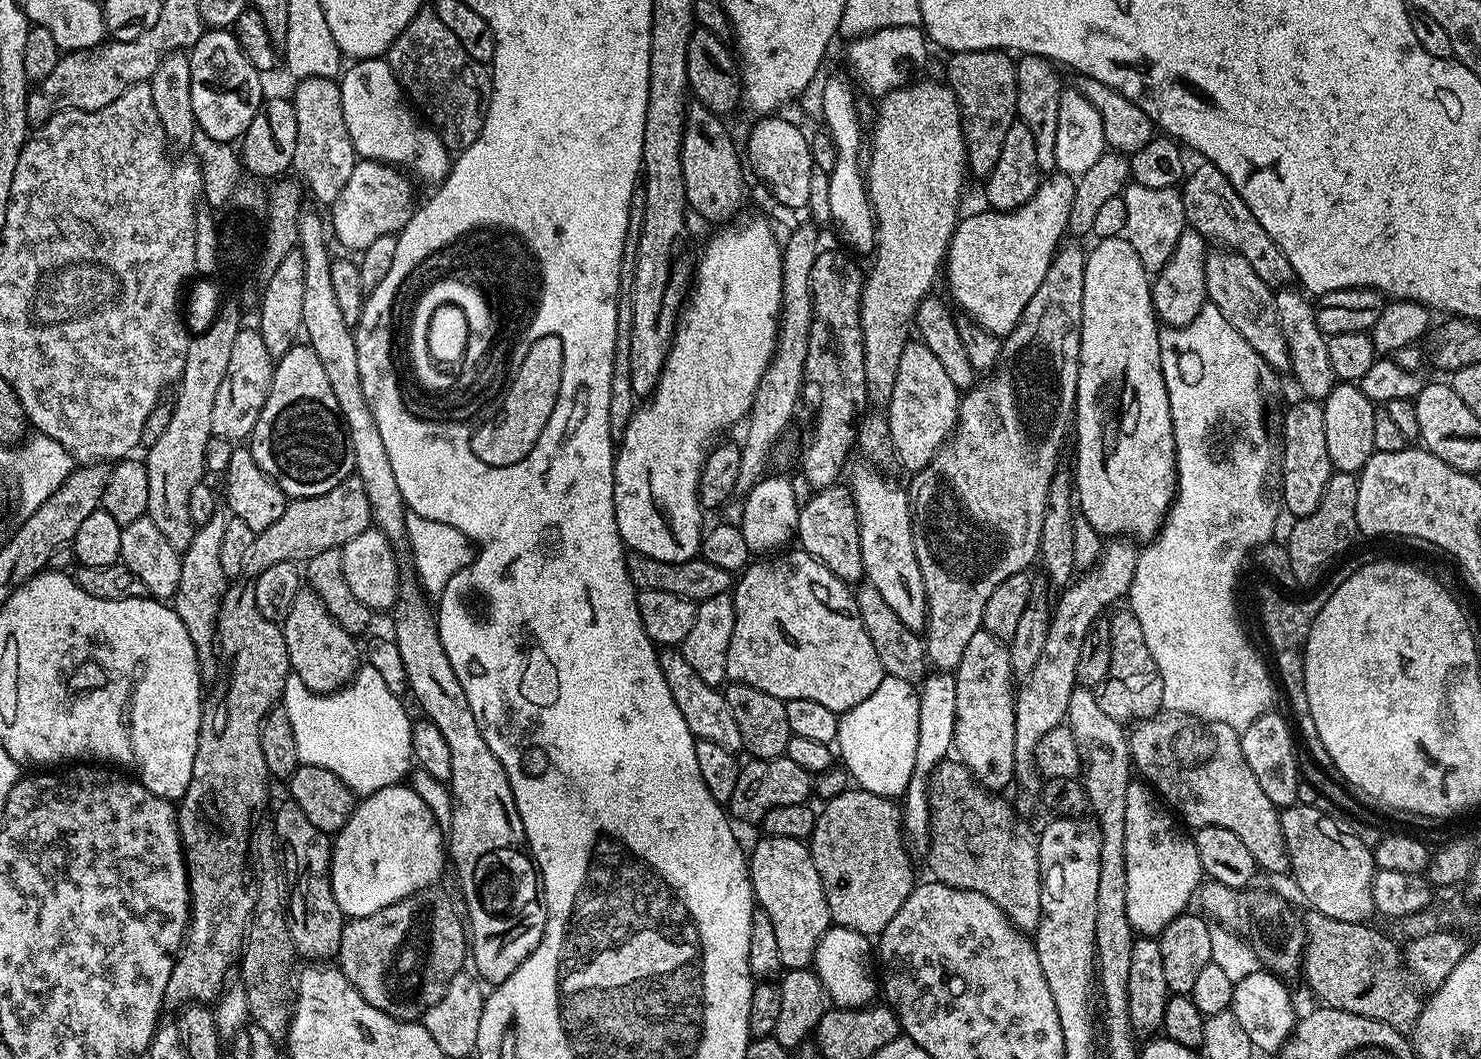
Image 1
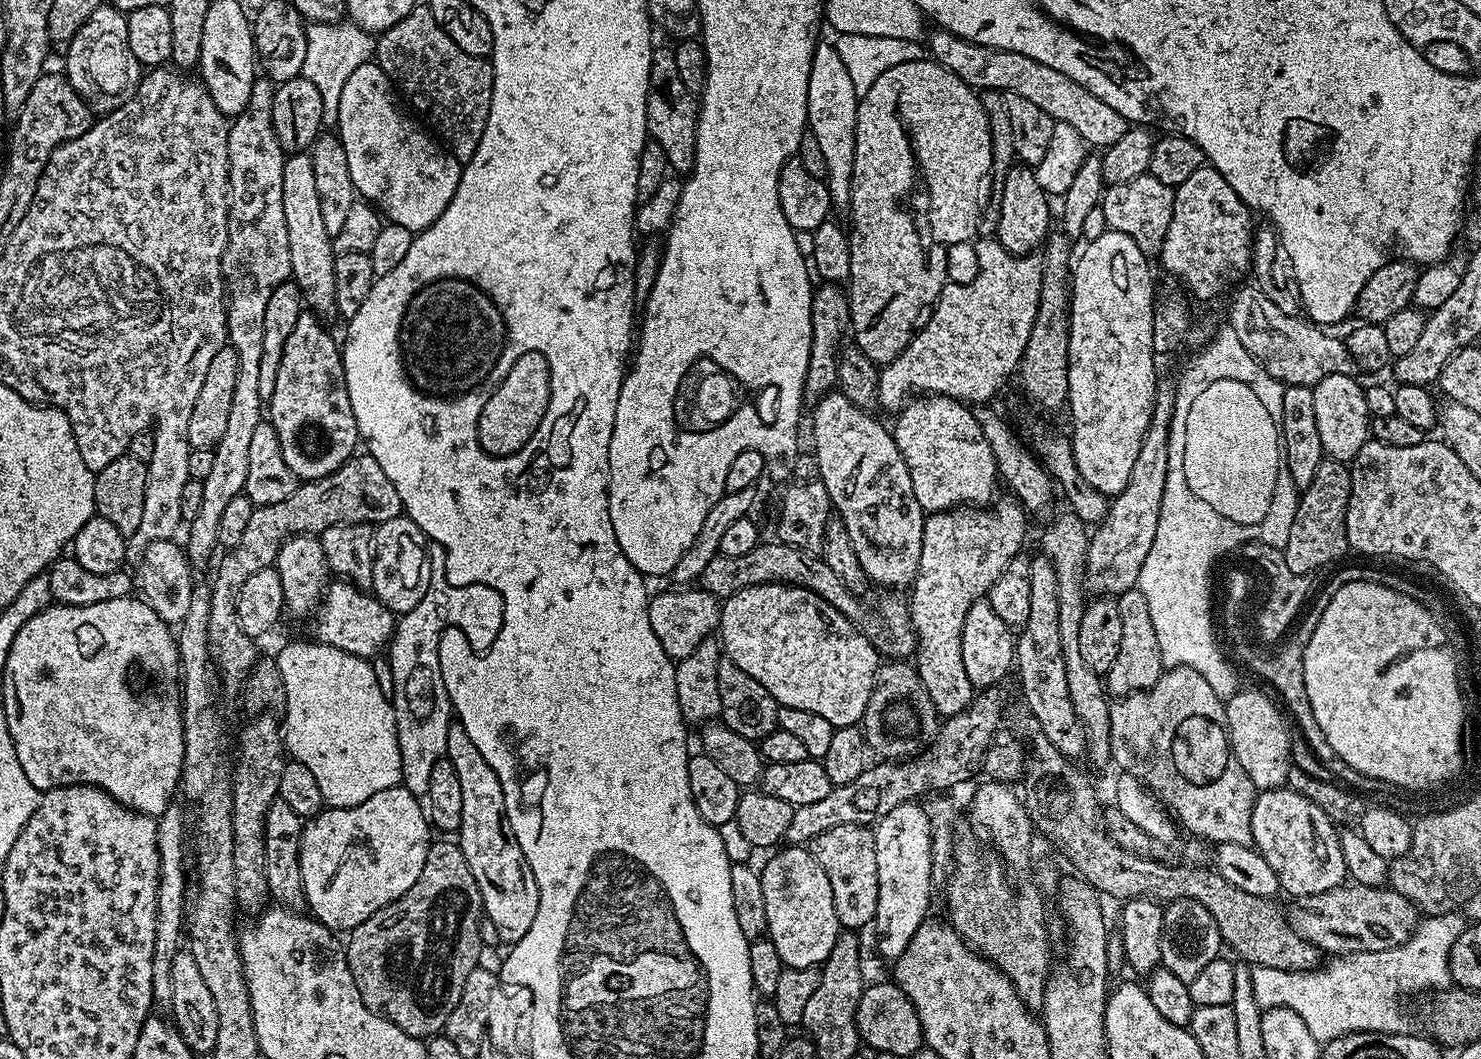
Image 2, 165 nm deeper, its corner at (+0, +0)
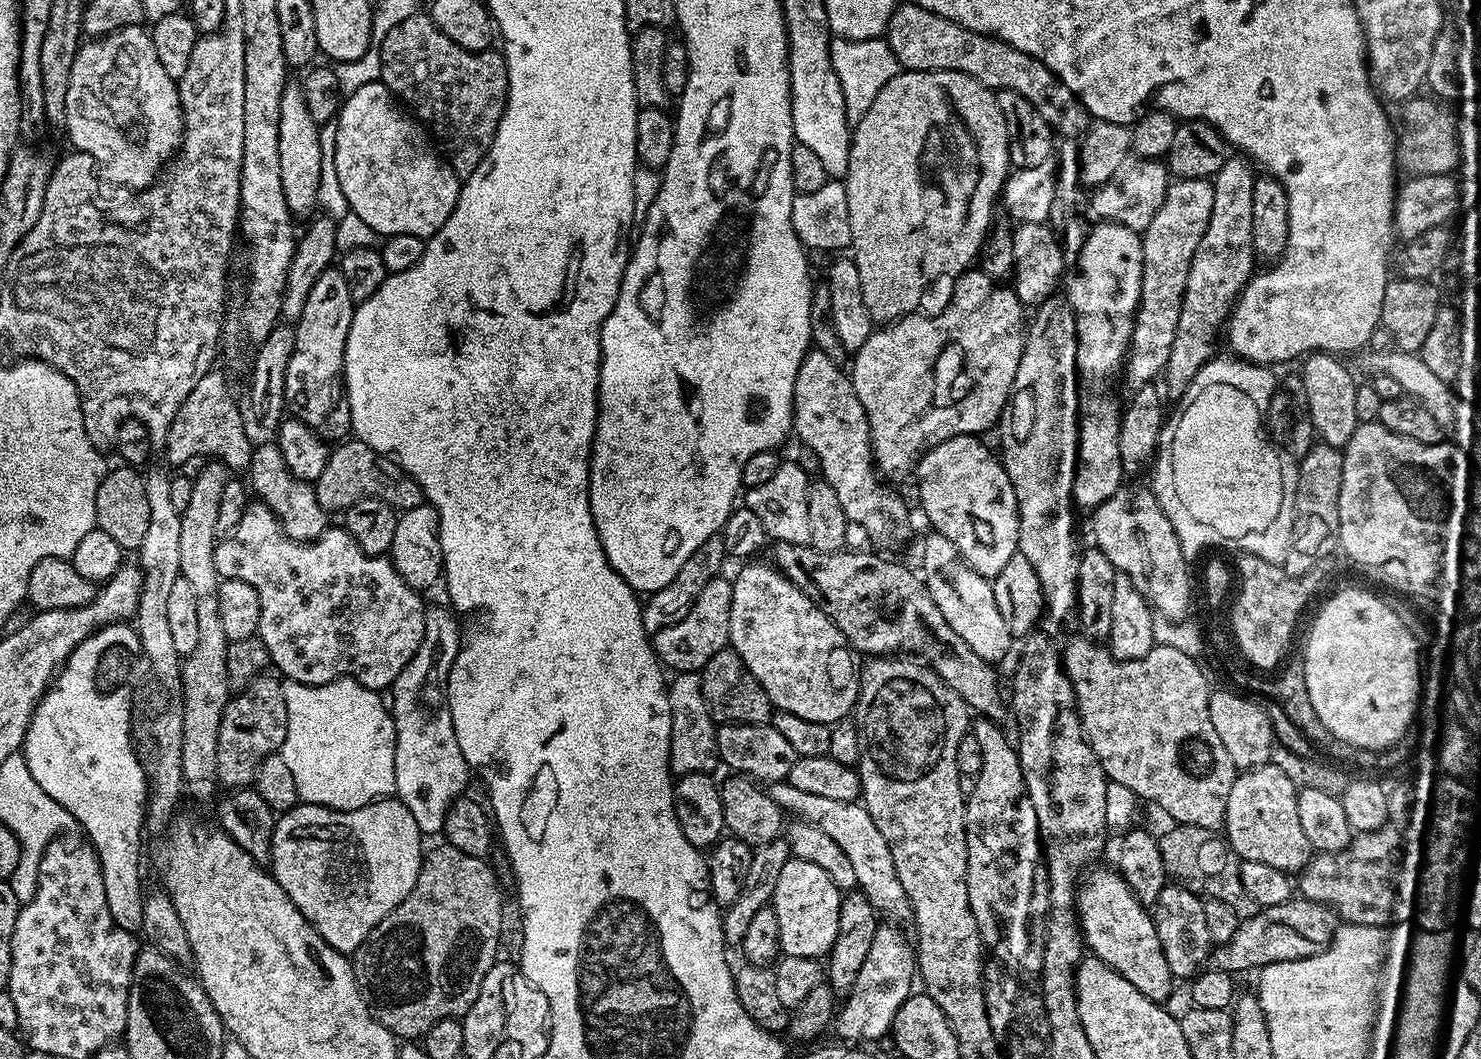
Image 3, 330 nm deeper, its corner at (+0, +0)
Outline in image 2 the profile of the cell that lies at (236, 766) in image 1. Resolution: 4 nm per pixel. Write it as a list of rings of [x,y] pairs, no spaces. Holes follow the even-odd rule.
[[[354,454],[342,466],[338,466],[334,474],[326,474],[326,478],[297,483],[294,494],[290,494],[290,498],[282,502],[253,507],[250,523],[247,524],[238,546],[223,553],[224,557],[216,568],[216,577],[210,580],[212,594],[208,644],[212,648],[212,658],[223,687],[225,684],[228,688],[239,689],[248,679],[248,672],[258,659],[257,641],[246,635],[242,626],[238,626],[236,589],[249,580],[250,574],[275,565],[282,542],[286,542],[291,536],[319,534],[326,530],[326,526],[335,524],[379,526],[382,522],[401,515],[401,512],[394,482],[386,478],[386,470],[382,470],[382,466],[378,466],[378,462],[374,462],[374,458],[367,454]]]

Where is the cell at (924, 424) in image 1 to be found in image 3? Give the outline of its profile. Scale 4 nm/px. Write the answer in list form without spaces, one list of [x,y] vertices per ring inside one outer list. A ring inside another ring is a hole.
[[[956,435],[939,443],[921,456],[914,469],[914,476],[918,478],[920,504],[927,520],[932,524],[931,529],[950,539],[973,570],[992,579],[1006,566],[1013,554],[1019,551],[1017,495],[1014,494],[1013,484],[1003,463],[979,440],[981,439],[977,435]]]

